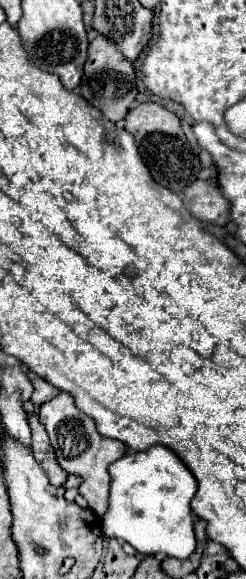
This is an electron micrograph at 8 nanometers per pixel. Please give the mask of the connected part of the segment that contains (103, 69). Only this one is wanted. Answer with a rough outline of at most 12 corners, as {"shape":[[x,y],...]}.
{"shape":[[105,36],[89,44],[79,92],[111,122],[137,96],[133,62]]}

